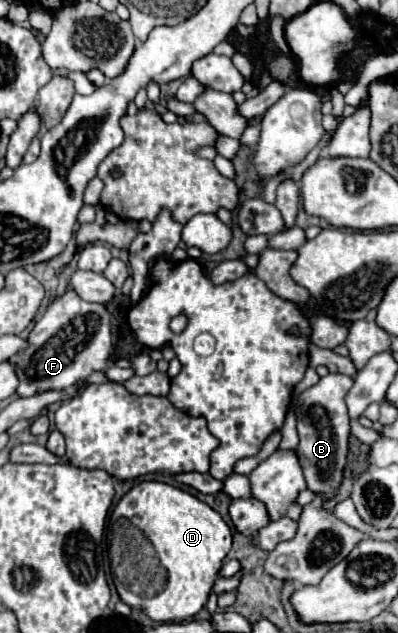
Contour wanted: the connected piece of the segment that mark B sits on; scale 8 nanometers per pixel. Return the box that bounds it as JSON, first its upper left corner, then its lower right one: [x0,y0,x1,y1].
[296,374,354,498]

